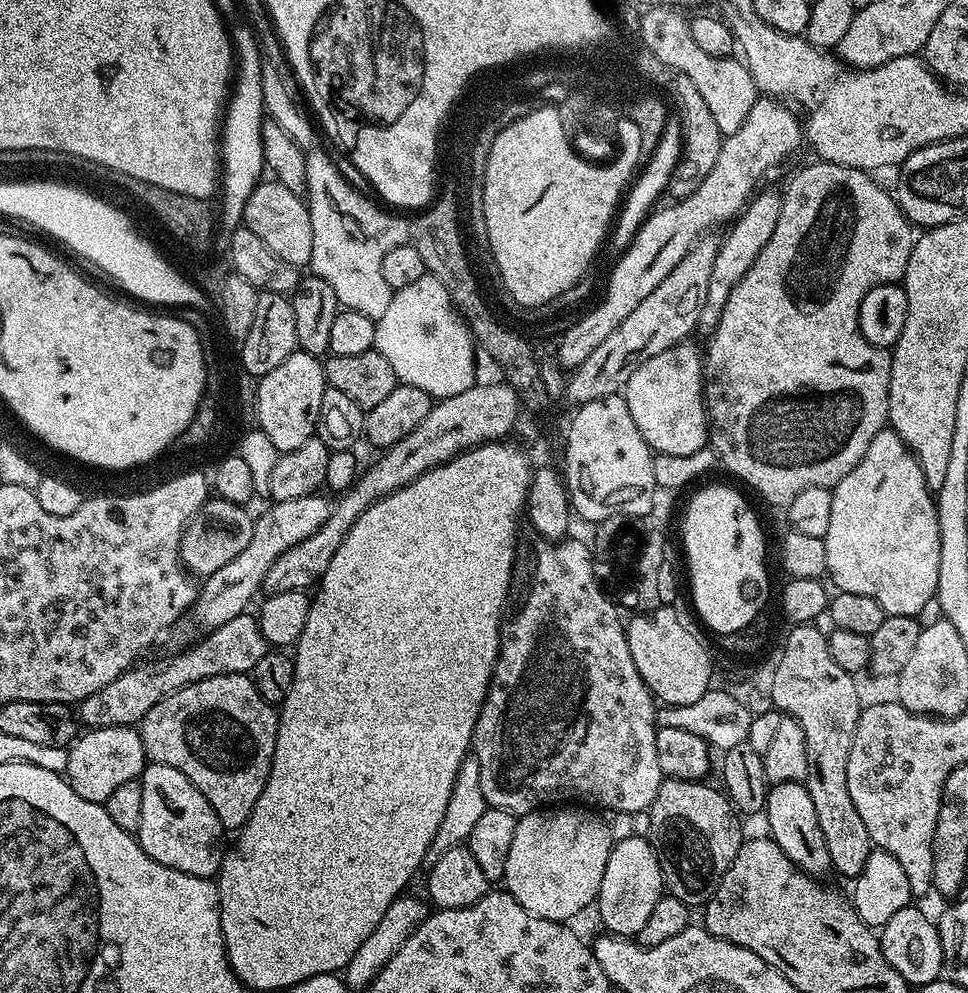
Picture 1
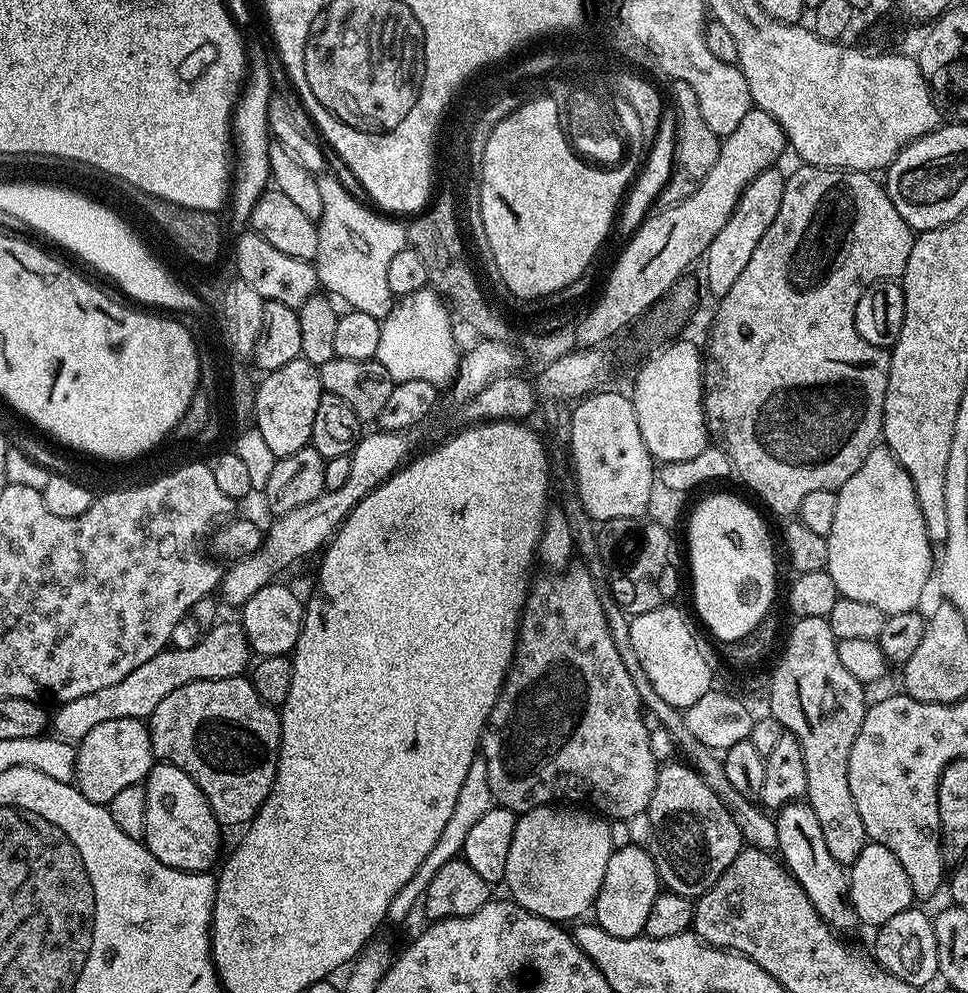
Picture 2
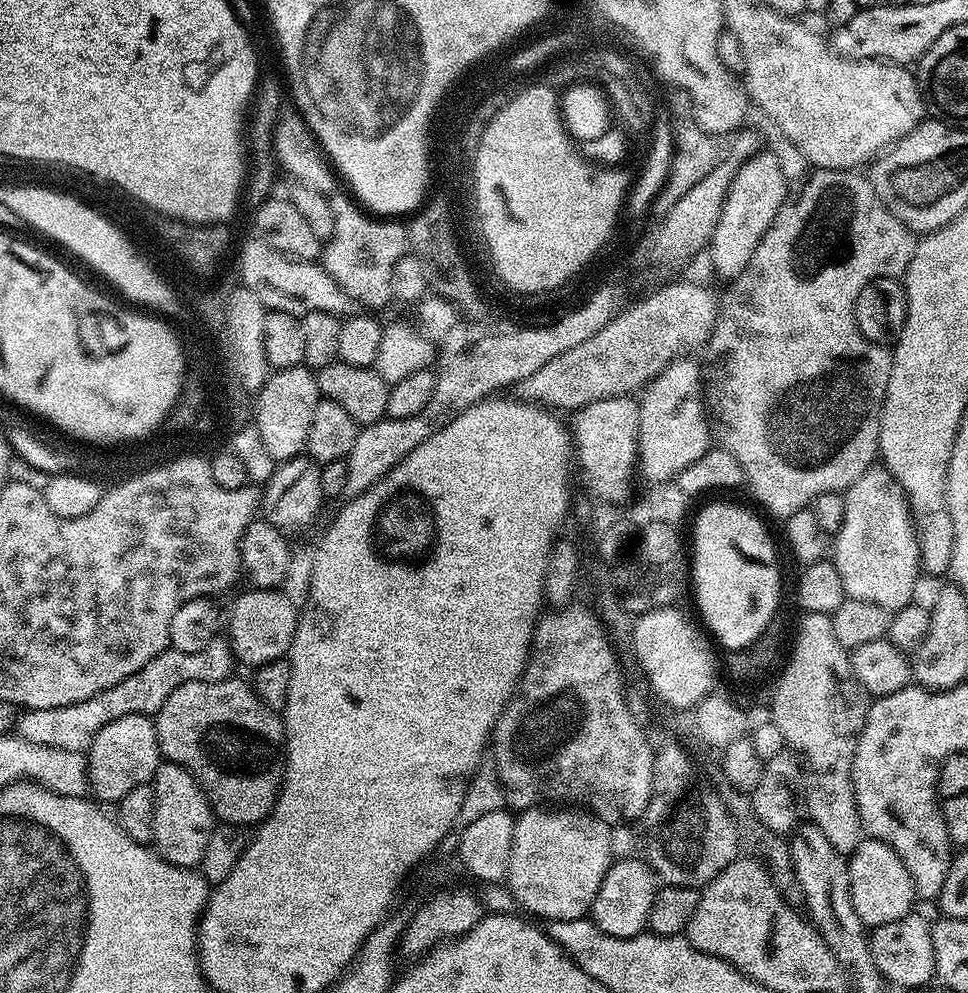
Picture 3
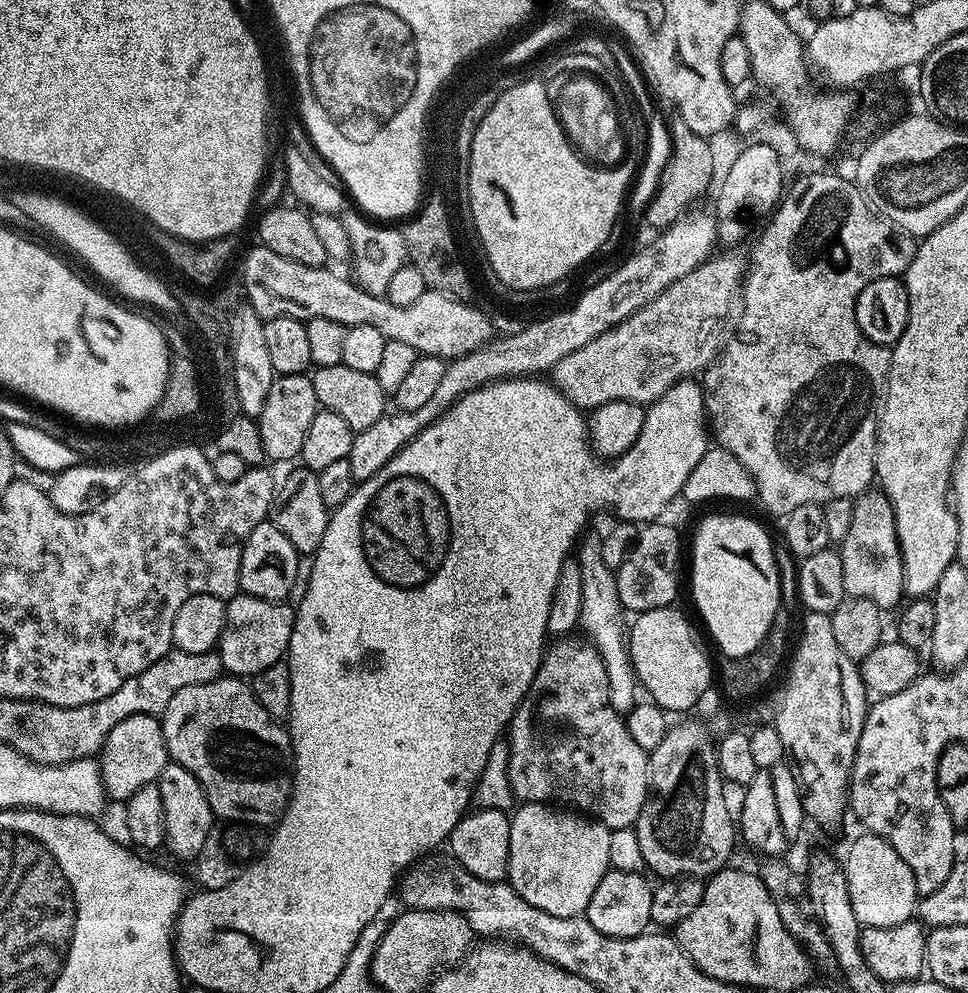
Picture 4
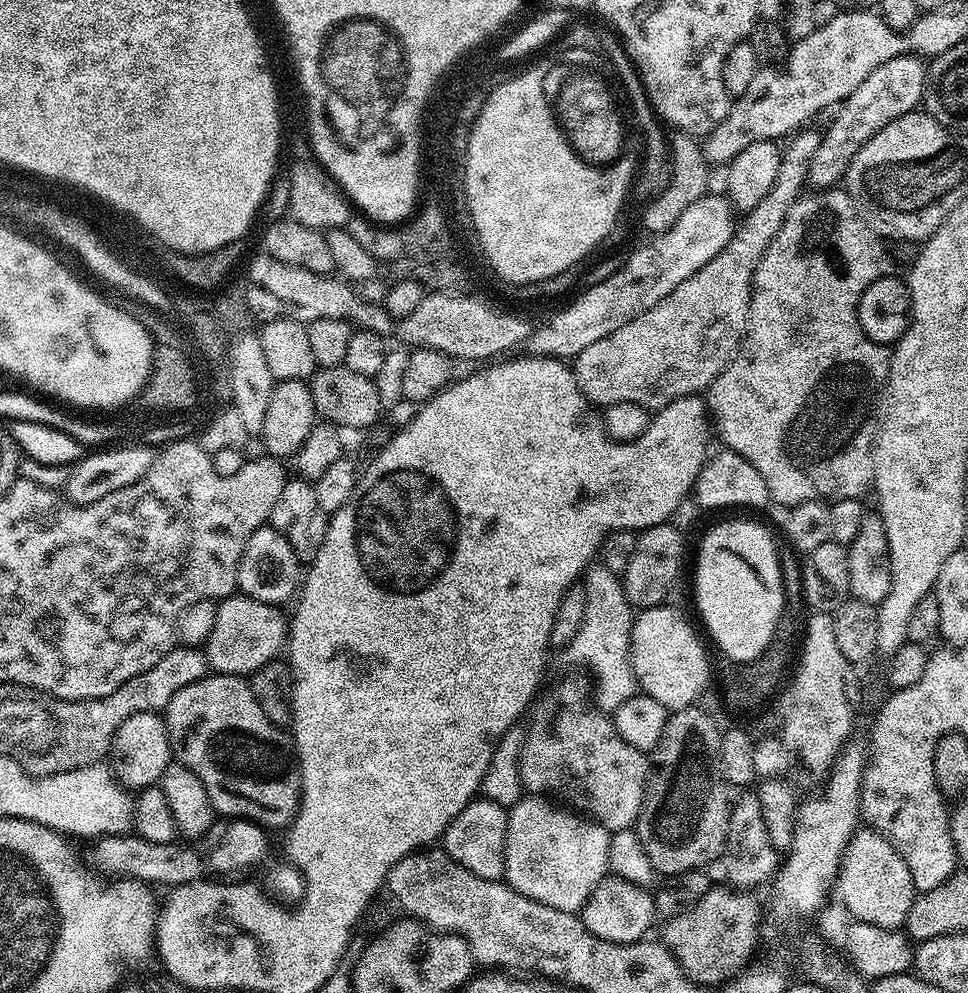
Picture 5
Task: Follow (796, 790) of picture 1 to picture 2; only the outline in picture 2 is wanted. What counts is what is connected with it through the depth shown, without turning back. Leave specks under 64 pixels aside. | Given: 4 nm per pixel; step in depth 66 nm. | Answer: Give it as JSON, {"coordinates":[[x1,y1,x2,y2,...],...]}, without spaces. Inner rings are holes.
{"coordinates":[[792,801,785,804,775,815,778,830,777,851,785,868,806,890,811,904,821,918,838,932,857,927,858,921,848,901,848,877,845,867,831,857,823,837,822,826,814,815,814,810,805,801]]}

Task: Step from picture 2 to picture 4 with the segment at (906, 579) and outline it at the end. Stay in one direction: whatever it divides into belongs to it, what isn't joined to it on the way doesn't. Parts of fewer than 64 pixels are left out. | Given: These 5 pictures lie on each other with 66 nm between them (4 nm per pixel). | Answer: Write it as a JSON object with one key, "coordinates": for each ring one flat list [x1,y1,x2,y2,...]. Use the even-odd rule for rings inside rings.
{"coordinates":[[869,490,864,495,855,497,854,519,850,522,850,531,839,545,838,551,842,558,844,590,848,596,866,598,881,610,889,610,896,603,901,603,900,596,905,595,902,554,894,510,883,492]]}

